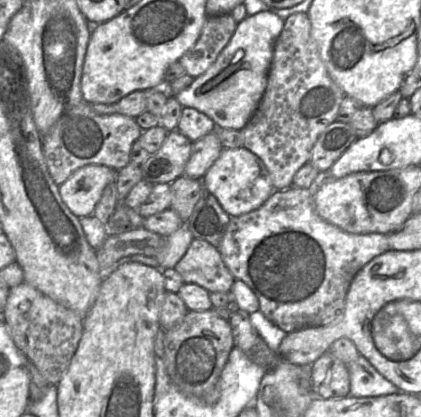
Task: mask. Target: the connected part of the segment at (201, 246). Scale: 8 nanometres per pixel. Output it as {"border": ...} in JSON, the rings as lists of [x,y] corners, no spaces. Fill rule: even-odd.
{"border":[[[193,239],[174,269],[184,283],[197,284],[209,293],[229,293],[235,281],[225,266],[219,249],[202,239]]]}

